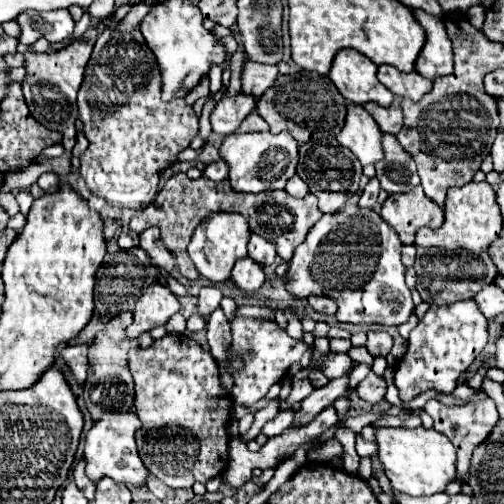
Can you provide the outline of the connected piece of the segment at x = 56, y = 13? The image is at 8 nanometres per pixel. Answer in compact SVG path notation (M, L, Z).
M32 10L28 14L20 14L16 22L22 28L22 44L32 44L38 38L46 38L48 42L60 42L64 38L70 38L70 34L74 32L74 20L68 10Z

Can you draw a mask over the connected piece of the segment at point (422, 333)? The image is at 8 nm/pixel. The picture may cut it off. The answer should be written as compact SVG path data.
M454 302L454 306L430 306L428 312L424 314L424 318L418 322L418 326L410 332L408 338L408 350L402 356L402 360L396 364L396 388L398 388L398 396L402 402L410 402L412 398L416 398L418 394L426 392L426 390L438 390L442 394L450 394L454 392L454 388L458 386L458 378L462 372L466 372L472 362L482 354L484 346L488 342L488 320L484 318L484 314L478 310L476 302Z

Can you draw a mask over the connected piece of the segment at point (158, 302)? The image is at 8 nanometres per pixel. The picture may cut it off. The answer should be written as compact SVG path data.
M160 282L150 284L144 294L138 298L134 308L134 322L128 326L126 336L138 338L144 332L150 332L154 326L164 326L180 310L178 298L170 288Z

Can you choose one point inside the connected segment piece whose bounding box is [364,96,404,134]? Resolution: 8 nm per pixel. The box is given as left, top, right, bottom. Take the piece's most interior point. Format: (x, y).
(389, 119)

